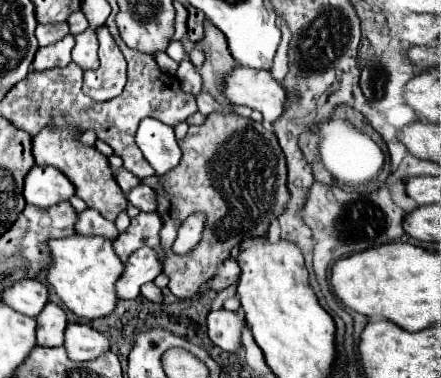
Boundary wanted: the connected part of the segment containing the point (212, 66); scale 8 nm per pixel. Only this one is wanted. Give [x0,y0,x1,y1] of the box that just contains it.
[199,21,235,103]

